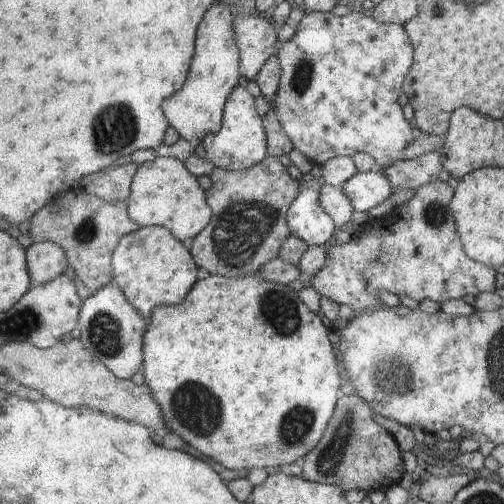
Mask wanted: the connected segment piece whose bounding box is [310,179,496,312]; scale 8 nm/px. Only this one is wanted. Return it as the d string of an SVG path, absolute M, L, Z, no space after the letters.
M438 179L416 188L415 194L407 202L396 207L390 216L368 220L347 243L330 247L323 266L311 276L310 286L319 296L327 297L338 305L345 304L354 312L381 307L381 292L395 294L397 298L407 296L418 303L425 298L442 303L463 298L465 295L476 297L478 294L493 293L496 289L495 269L473 262L463 254L453 217L449 212L453 192L454 189L448 183Z

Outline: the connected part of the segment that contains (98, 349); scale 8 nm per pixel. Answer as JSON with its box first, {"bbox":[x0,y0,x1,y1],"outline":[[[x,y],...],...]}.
{"bbox":[80,282,148,380],"outline":[[[115,282],[103,286],[95,295],[90,295],[81,306],[80,339],[85,348],[120,379],[131,380],[139,370],[142,370],[143,338],[147,332],[148,320],[123,294]]]}

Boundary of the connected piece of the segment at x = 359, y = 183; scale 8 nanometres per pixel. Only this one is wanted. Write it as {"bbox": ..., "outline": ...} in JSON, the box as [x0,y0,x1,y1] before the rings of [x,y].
{"bbox":[339,172,393,212],"outline":[[[380,172],[355,173],[339,188],[351,208],[359,212],[367,212],[369,208],[381,204],[393,192],[387,178]]]}

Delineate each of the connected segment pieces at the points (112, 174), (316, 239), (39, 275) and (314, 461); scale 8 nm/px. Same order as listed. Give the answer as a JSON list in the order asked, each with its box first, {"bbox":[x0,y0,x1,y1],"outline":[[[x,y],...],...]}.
[{"bbox":[81,163,139,202],"outline":[[[129,163],[117,168],[105,169],[99,173],[84,176],[81,179],[83,189],[107,202],[123,202],[129,200],[134,176],[139,165]]]},{"bbox":[285,173,336,247],"outline":[[[309,173],[302,174],[296,182],[297,198],[289,204],[285,216],[289,235],[299,238],[306,247],[324,247],[336,230],[331,217],[317,202],[319,184]]]},{"bbox":[27,242,69,285],"outline":[[[33,242],[27,249],[27,262],[34,285],[47,284],[63,276],[69,268],[65,250],[55,242]]]},{"bbox":[300,394,405,491],"outline":[[[340,394],[319,442],[302,458],[300,477],[307,482],[348,490],[385,491],[399,484],[405,468],[395,439],[373,421],[373,412],[359,396]]]}]

